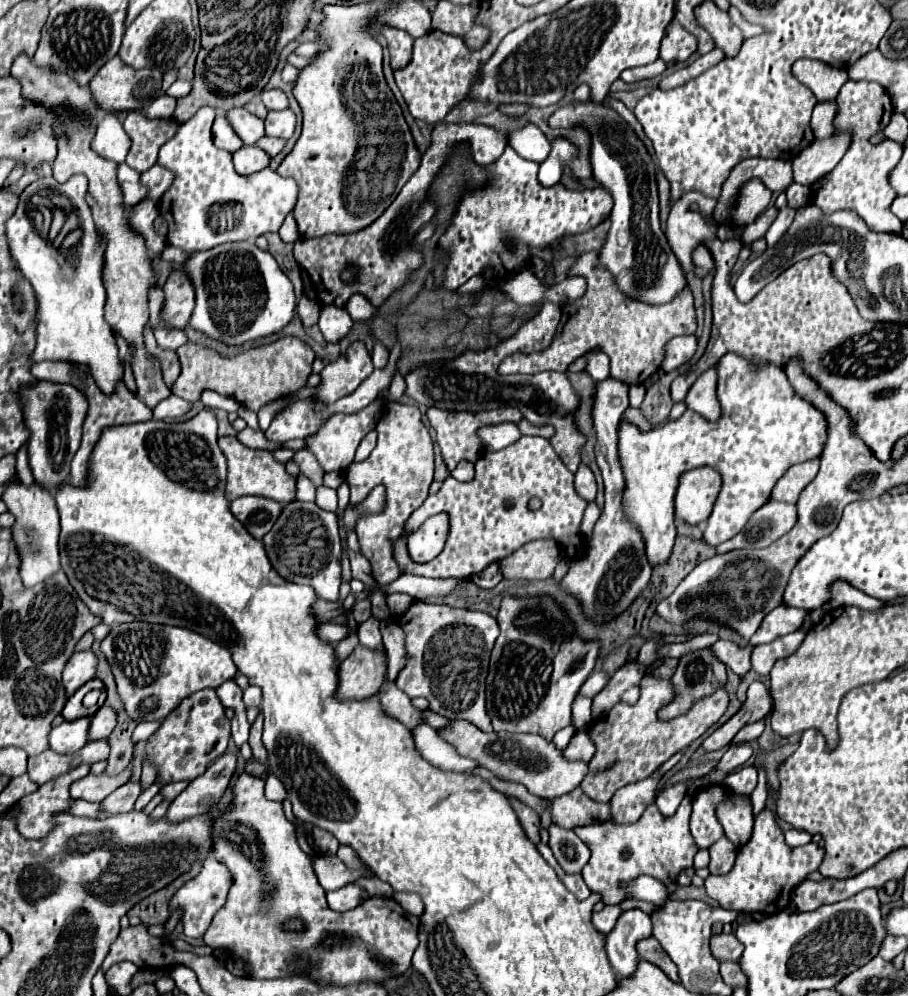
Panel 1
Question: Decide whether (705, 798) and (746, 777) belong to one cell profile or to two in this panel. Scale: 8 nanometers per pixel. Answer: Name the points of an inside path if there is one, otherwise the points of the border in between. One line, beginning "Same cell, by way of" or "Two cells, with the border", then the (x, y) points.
Two cells, with the border (722, 784), (724, 785), (724, 787), (727, 787), (730, 791), (732, 791), (732, 793), (735, 793), (735, 795), (750, 796)

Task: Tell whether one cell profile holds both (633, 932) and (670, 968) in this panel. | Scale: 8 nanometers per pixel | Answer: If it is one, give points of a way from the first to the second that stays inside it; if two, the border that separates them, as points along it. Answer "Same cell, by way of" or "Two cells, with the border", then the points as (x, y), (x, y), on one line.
Two cells, with the border (641, 958), (637, 952), (637, 944), (642, 939), (651, 936)

